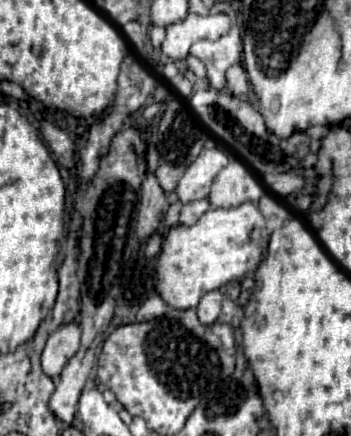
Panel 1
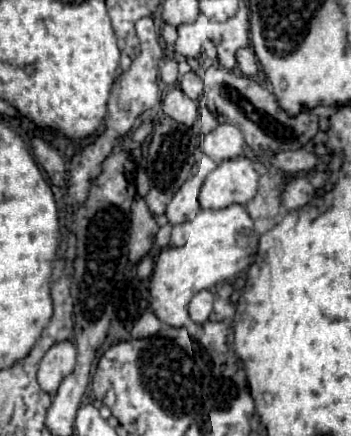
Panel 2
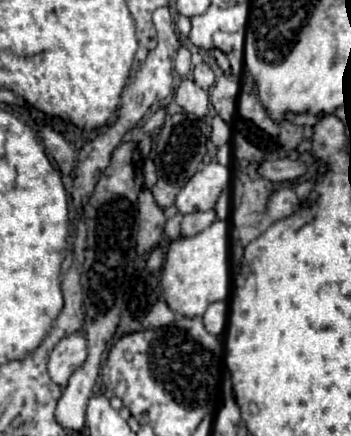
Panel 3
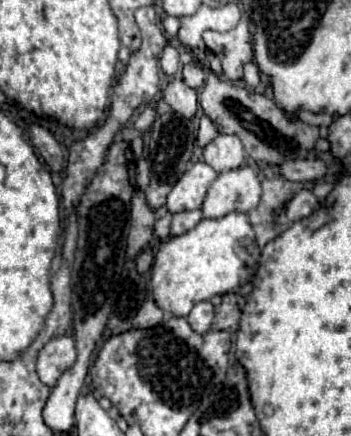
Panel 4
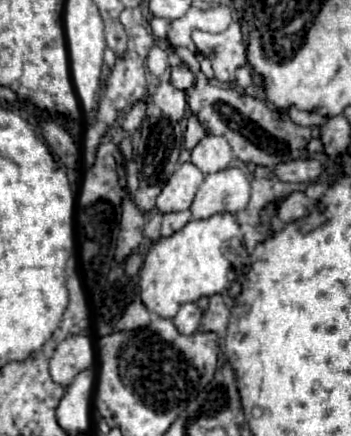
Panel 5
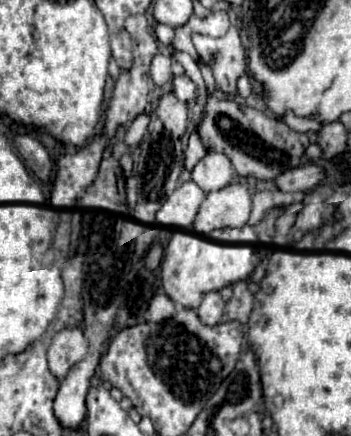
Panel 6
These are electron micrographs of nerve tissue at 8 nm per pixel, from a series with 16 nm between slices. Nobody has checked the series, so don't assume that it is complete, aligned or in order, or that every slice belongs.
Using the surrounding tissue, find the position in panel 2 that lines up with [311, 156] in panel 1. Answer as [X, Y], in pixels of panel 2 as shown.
[320, 135]

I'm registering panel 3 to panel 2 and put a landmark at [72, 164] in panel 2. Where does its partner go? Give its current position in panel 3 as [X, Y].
[81, 154]

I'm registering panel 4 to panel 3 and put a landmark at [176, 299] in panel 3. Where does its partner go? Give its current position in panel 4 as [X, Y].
[164, 298]

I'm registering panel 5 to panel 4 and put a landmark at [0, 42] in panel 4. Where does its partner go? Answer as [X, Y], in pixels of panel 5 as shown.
[10, 41]

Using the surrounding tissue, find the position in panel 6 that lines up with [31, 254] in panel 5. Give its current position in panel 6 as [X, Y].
[8, 246]

